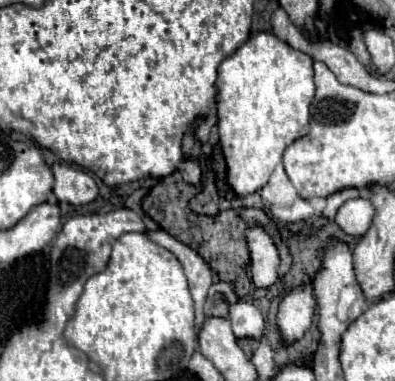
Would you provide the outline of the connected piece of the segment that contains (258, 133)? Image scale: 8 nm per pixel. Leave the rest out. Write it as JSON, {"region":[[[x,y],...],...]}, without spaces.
{"region":[[[270,31],[252,35],[234,55],[226,57],[218,67],[216,79],[216,107],[218,107],[218,133],[220,145],[226,159],[226,181],[236,195],[250,195],[260,191],[274,167],[282,161],[284,149],[292,145],[298,137],[304,137],[308,129],[308,105],[314,97],[312,79],[312,59],[286,45]]]}

